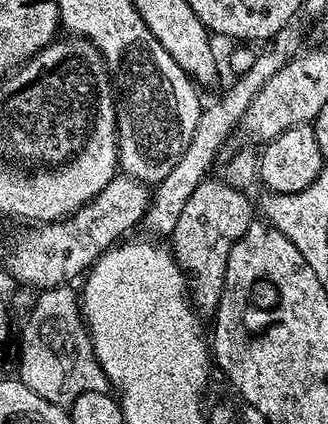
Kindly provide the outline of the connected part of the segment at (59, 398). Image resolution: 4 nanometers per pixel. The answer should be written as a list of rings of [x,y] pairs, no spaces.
[[[61,285],[42,289],[30,305],[27,318],[21,330],[19,346],[18,383],[33,392],[44,403],[72,407],[74,400],[83,393],[105,393],[110,391],[109,379],[95,358],[94,344],[90,340],[89,329],[81,319],[80,299],[72,285]]]

